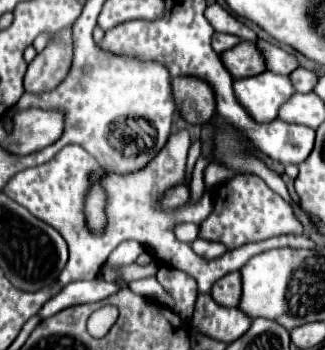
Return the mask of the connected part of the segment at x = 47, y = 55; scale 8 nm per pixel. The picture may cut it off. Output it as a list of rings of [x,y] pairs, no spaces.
[[[71,28],[63,32],[61,42],[51,42],[47,48],[33,58],[33,62],[27,68],[25,74],[25,90],[27,92],[45,92],[55,88],[57,84],[63,82],[63,78],[69,72],[71,66]]]

